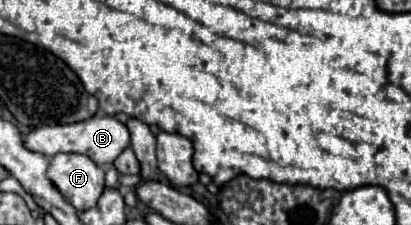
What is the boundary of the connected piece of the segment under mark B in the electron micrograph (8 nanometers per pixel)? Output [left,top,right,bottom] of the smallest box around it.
[24,116,130,164]

